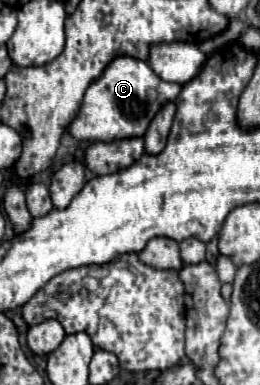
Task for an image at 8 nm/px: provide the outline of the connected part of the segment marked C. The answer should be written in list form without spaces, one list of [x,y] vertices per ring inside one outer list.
[[[126,54],[114,58],[110,66],[102,72],[102,78],[94,80],[84,94],[82,106],[66,128],[66,132],[76,140],[120,140],[120,138],[134,138],[144,136],[150,120],[154,114],[164,106],[164,102],[176,100],[180,94],[180,84],[164,82],[154,70],[148,66],[148,62],[142,62],[138,58],[130,58]]]

